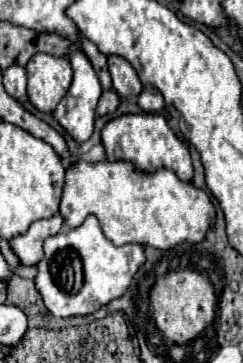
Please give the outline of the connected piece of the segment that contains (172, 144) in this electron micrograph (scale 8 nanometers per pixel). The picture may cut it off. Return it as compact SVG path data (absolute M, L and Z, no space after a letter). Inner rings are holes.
M159 113L121 115L103 127L101 137L103 137L103 147L107 151L109 161L129 161L137 171L143 171L143 173L155 173L157 169L171 169L181 181L191 181L193 177L189 149L169 129L165 117Z

